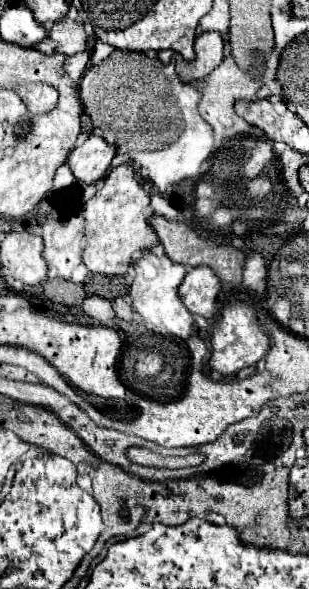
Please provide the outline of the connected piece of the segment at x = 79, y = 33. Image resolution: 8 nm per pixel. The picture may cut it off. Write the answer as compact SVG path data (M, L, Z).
M70 18L54 22L48 36L56 42L56 52L60 52L64 56L74 56L74 54L86 50L88 36L84 32L84 26Z

